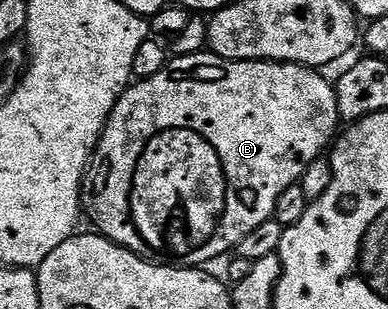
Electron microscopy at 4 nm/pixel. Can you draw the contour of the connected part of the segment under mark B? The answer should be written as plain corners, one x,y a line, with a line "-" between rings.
212,51
192,53
186,57
174,56
169,64
163,67
163,71
159,71
159,75
151,75
130,84
125,94
119,99
119,103
115,103
115,107
105,124
105,129
101,133
97,149
93,152
93,160
85,173
85,182
81,185
81,208
84,216
86,218
93,217
94,223
97,224
95,226
96,232
100,236
107,238
108,241
115,242
116,245
122,245
123,248
129,249
133,253
137,253
137,223
133,219
133,207
127,201
127,181
147,183
139,177
139,173
141,173
141,163
145,161
145,155
149,155
147,153
149,135
109,135
109,133
165,133
165,125
173,125
173,129
201,135
211,145
212,153
221,161
220,176
226,179
225,190
228,196
235,201
239,213
251,223
251,231
255,231
255,227
259,227
259,223
272,218
275,211
275,202
279,200
279,195
283,195
283,191
287,191
287,187
298,184
303,171
307,171
307,167
311,167
311,163
315,163
318,157
322,156
334,144
335,138
338,136
339,128
337,129
337,125
339,126
341,116
337,106
337,91
334,82
332,80
328,81
321,73
324,72
307,65
292,65
290,61
228,61
219,55
215,55

